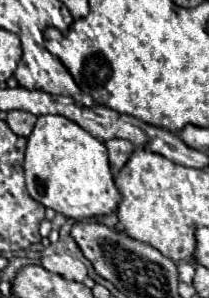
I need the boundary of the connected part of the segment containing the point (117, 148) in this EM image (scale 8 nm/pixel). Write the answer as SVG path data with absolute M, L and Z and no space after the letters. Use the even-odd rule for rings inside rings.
M111 139L105 143L105 147L109 151L111 171L113 171L113 175L117 175L121 171L121 167L129 161L131 153L135 151L135 145L131 141L125 141L125 139Z

